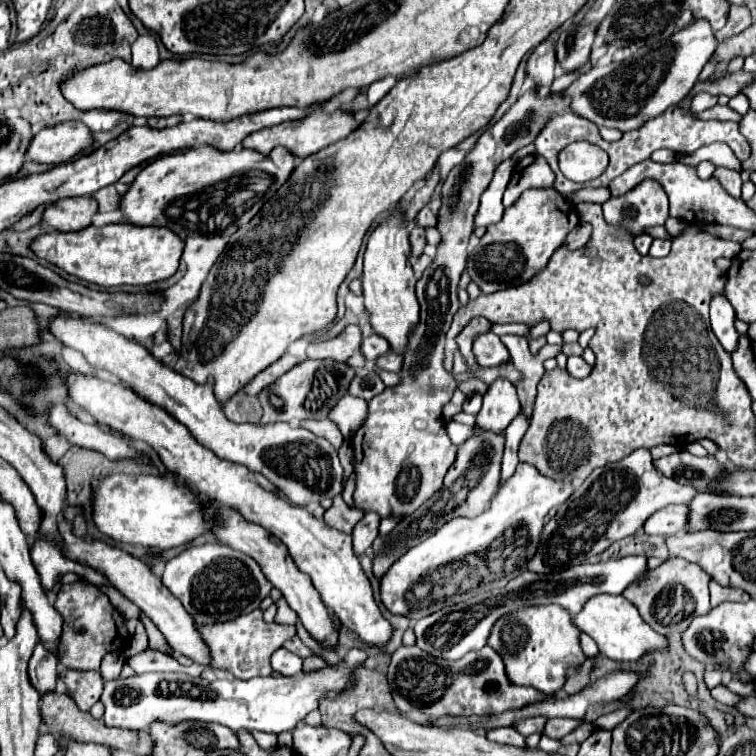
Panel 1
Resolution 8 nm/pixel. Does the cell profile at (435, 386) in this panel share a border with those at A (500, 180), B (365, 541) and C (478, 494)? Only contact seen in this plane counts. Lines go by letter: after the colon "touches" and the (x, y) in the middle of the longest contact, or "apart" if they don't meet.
A: touches (487, 189)
B: touches (373, 512)
C: touches (435, 491)

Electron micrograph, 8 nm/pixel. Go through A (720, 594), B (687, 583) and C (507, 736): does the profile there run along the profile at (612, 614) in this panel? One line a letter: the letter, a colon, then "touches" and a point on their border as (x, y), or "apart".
A: apart
B: touches (642, 616)
C: apart

